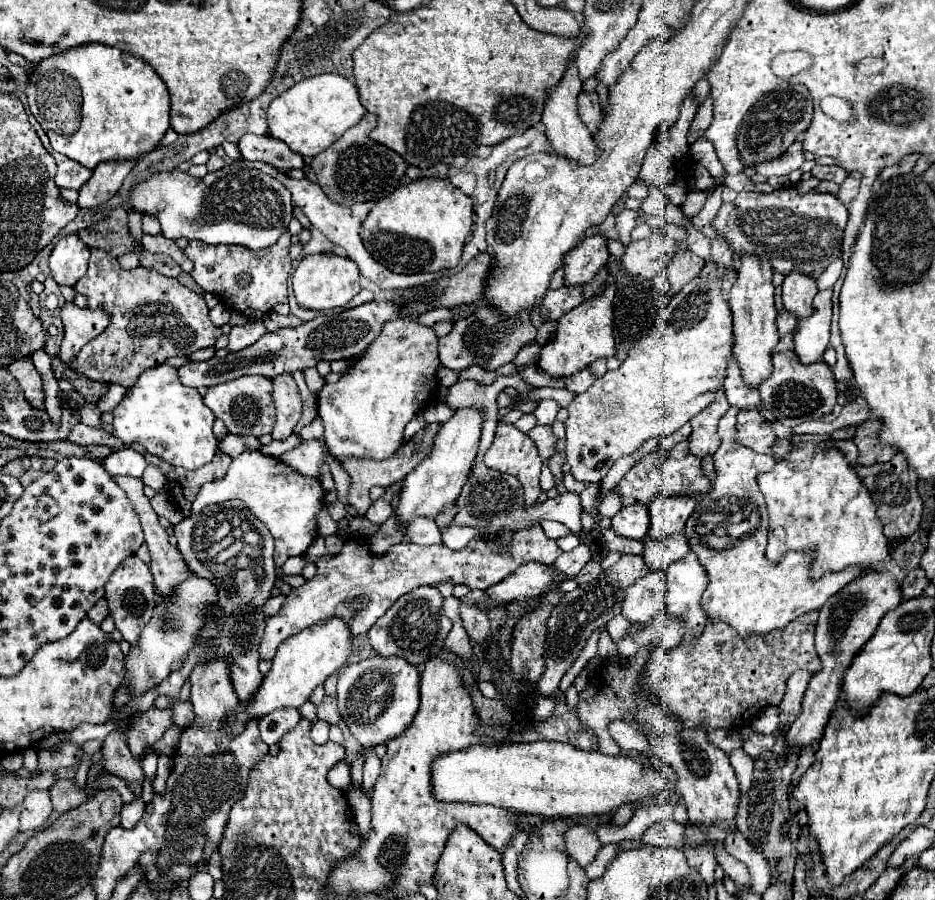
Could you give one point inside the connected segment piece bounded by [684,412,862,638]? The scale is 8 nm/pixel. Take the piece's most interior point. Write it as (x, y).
(727, 531)

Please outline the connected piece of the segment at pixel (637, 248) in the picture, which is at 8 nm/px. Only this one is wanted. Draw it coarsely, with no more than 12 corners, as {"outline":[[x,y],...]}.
{"outline":[[650,220],[652,236],[626,246],[626,276],[654,278],[668,266],[676,244]]}

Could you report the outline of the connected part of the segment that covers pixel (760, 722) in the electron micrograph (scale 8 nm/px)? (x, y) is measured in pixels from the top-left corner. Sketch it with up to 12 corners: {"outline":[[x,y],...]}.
{"outline":[[768,706],[752,722],[758,734],[772,734],[778,726],[776,706]]}

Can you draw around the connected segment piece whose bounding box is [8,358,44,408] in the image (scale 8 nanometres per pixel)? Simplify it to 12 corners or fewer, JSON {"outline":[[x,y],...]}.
{"outline":[[30,358],[16,360],[8,372],[20,382],[26,400],[44,408],[42,380]]}

